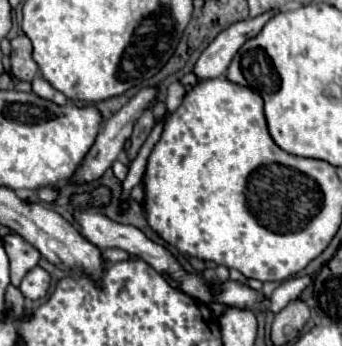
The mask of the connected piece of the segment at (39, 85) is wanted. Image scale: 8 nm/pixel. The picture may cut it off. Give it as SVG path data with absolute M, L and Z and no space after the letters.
M36 75L34 79L32 79L32 91L36 93L36 95L40 95L42 99L48 99L48 101L54 101L54 103L58 103L58 105L64 105L68 99L60 93L60 91L56 91L42 75Z

